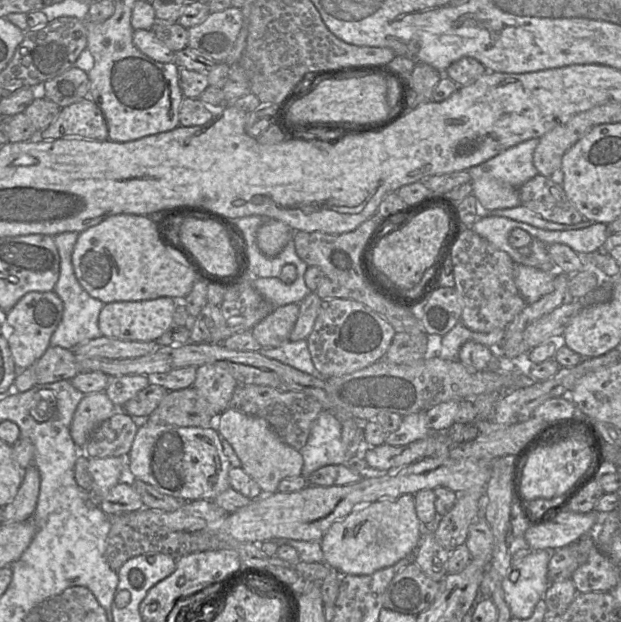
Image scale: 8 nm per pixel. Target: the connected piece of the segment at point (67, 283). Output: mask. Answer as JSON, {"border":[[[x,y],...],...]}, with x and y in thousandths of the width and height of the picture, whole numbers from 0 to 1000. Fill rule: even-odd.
{"border":[[[110,371],[87,379],[87,387],[97,410],[97,442],[85,468],[101,486],[101,506],[81,545],[81,556],[97,556],[114,561],[129,551],[164,540],[158,524],[158,511],[167,489],[148,477],[126,453],[116,424],[116,407],[127,373]]]}

